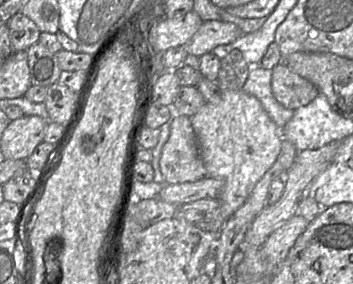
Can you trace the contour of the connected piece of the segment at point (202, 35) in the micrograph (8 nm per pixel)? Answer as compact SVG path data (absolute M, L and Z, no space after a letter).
M216 20L204 21L199 30L186 44L187 53L200 57L216 46L234 42L242 35L233 23Z

